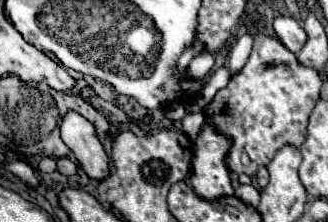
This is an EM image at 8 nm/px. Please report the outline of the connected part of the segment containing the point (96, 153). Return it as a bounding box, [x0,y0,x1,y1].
[61,112,109,180]

